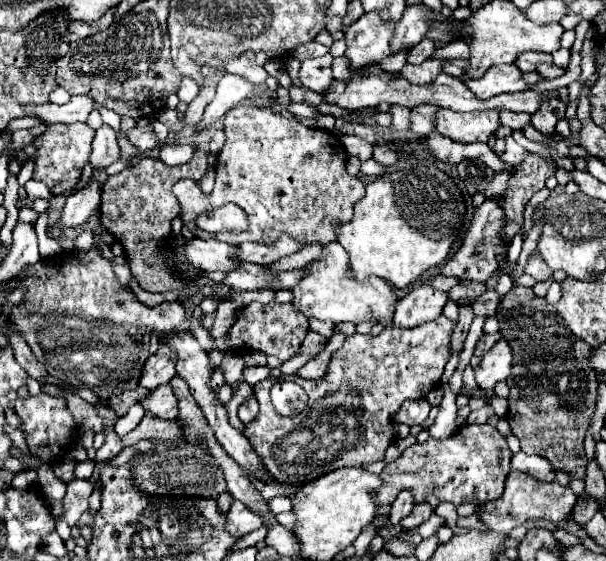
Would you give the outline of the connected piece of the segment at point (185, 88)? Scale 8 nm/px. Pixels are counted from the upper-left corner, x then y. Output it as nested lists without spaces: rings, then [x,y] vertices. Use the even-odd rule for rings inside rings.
[[[183,76],[183,80],[181,80],[181,88],[179,88],[179,92],[177,92],[179,100],[183,100],[183,102],[191,102],[191,100],[197,96],[197,92],[199,92],[197,82],[195,82],[193,78],[189,78],[189,76]]]

